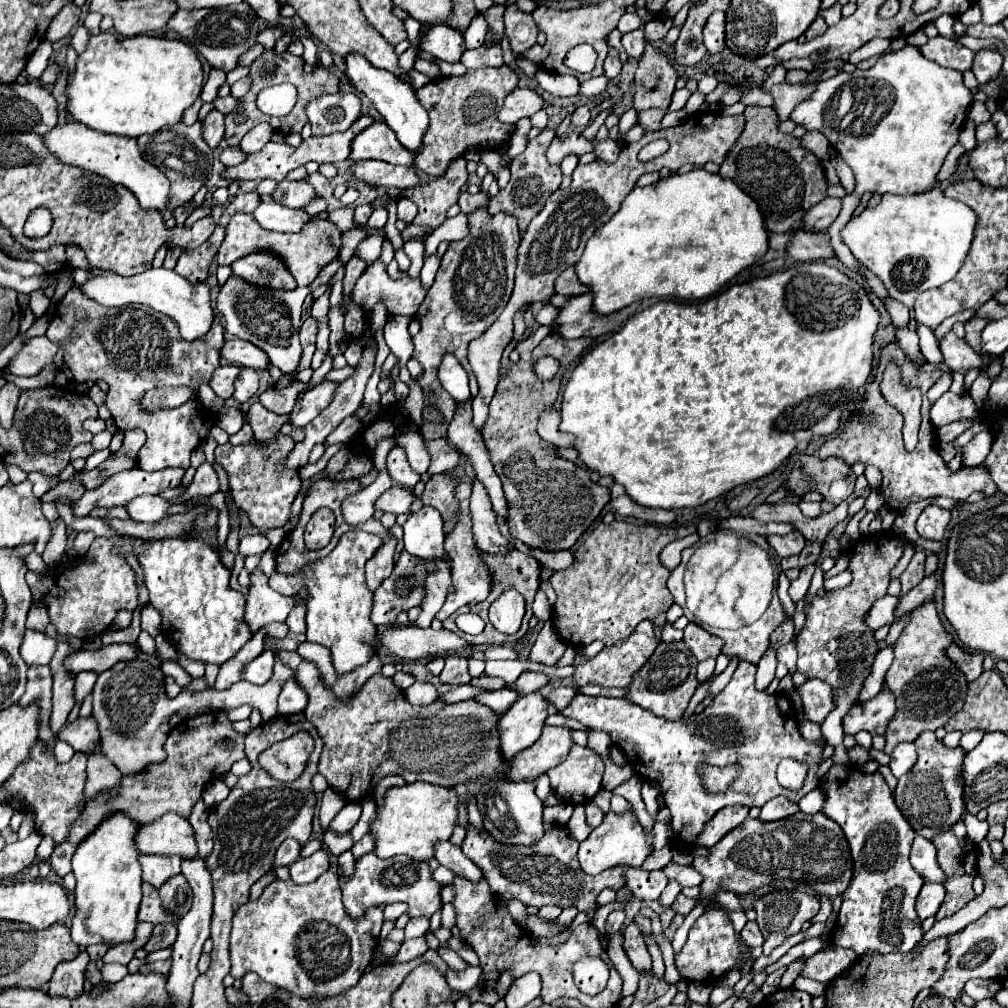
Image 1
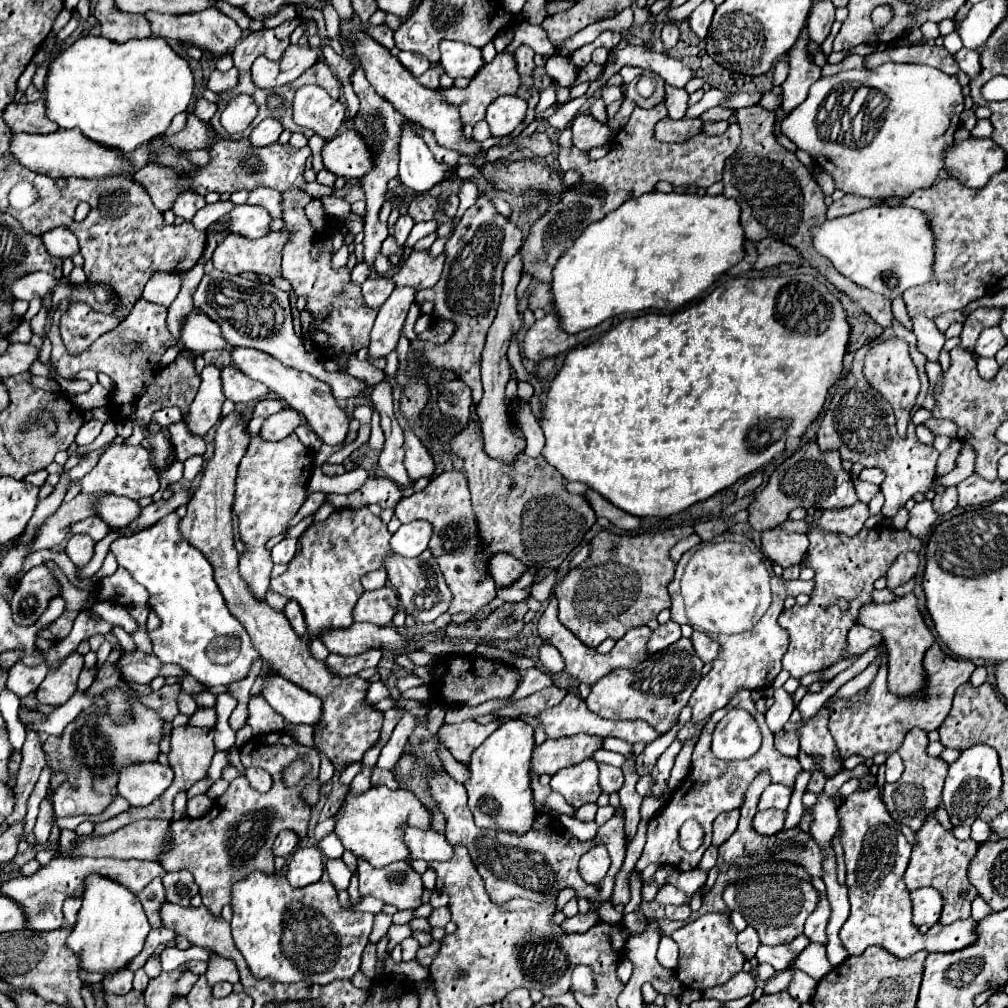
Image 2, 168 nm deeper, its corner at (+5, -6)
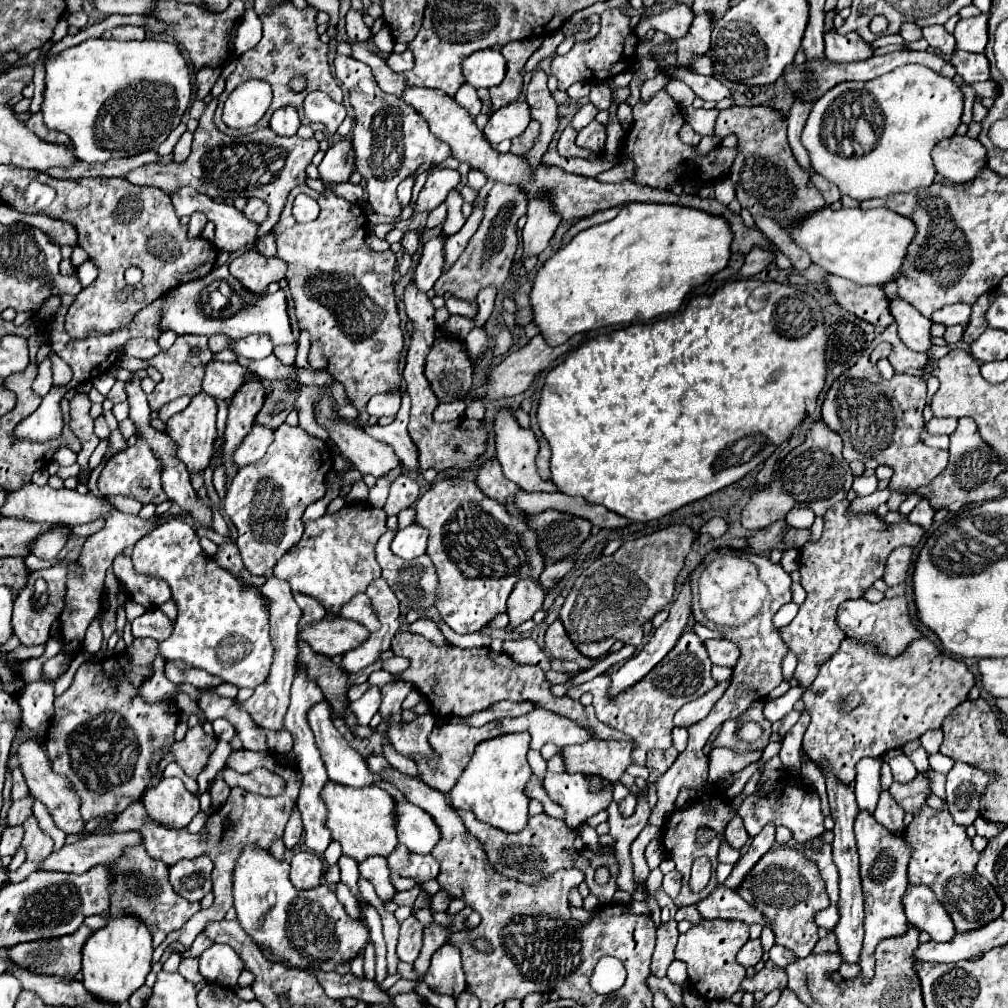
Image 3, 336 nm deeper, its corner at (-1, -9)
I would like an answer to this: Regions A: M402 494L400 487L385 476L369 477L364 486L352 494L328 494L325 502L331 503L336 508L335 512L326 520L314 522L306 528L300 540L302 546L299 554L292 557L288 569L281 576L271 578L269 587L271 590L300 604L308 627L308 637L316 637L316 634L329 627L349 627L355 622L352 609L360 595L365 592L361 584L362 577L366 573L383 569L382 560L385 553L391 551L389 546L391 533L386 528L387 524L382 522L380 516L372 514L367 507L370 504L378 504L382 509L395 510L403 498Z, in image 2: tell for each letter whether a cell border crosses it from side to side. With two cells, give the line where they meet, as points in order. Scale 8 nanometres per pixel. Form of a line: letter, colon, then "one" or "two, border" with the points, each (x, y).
A: two, border (366, 507), (343, 507), (336, 509)

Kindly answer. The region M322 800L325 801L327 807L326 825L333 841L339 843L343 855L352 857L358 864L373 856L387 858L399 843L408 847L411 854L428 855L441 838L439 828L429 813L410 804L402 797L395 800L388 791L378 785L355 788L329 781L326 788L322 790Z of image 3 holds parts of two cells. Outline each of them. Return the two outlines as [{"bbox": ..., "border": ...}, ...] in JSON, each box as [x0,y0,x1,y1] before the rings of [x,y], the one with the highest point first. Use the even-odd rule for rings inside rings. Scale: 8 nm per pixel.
[{"bbox":[322,781,399,864],"border":[[[329,781],[322,790],[322,800],[327,807],[327,829],[333,841],[341,846],[343,855],[352,857],[359,864],[373,856],[387,858],[396,849],[399,842],[395,799],[388,791],[378,785],[355,788]]]},{"bbox":[395,797,441,854],"border":[[[402,797],[395,800],[395,816],[398,842],[408,847],[411,854],[431,854],[441,838],[434,818]]]}]

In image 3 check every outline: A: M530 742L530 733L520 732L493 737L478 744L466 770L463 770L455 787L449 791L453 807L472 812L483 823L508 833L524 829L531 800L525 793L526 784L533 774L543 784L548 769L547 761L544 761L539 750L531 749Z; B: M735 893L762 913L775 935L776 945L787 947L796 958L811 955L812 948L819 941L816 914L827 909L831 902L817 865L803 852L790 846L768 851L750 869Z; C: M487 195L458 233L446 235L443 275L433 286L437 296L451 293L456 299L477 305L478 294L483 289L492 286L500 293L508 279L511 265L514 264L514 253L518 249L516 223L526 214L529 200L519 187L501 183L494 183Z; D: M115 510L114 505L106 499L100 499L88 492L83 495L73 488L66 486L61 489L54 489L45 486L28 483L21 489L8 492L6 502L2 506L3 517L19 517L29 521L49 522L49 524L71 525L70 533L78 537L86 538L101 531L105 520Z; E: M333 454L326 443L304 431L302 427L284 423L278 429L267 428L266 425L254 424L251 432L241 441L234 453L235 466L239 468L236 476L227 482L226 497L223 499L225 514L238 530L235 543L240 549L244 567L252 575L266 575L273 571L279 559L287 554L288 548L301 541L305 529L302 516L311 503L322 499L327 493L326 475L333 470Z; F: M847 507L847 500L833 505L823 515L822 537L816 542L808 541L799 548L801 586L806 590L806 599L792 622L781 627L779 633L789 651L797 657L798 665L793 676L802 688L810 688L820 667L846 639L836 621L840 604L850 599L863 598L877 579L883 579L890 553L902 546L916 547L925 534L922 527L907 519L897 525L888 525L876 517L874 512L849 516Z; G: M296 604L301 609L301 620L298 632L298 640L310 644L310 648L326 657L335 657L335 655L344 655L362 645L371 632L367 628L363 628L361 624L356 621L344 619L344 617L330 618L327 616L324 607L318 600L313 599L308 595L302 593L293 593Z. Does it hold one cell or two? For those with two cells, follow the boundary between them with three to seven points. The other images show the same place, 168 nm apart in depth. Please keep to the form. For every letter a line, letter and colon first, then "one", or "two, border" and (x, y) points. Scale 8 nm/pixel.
A: two, border (530, 748), (525, 757), (533, 773)
B: one
C: two, border (485, 200), (482, 205), (482, 215), (479, 224), (467, 241), (463, 251), (443, 272)
D: two, border (104, 520), (99, 518), (77, 524), (73, 528)
E: two, border (274, 430), (273, 440), (265, 453), (257, 460), (239, 468)
F: one
G: two, border (327, 616), (311, 623), (300, 625)

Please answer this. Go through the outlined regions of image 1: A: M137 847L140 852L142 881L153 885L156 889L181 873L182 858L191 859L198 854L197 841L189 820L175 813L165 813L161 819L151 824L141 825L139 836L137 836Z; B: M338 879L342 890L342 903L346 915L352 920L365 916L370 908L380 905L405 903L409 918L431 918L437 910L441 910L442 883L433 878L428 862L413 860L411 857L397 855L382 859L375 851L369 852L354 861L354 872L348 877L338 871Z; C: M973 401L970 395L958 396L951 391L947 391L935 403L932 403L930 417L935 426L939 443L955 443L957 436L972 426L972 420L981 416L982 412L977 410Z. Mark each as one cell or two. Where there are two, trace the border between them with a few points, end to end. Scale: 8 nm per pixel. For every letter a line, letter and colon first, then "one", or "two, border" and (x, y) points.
A: two, border (140, 854), (178, 855), (181, 859)
B: one
C: two, border (971, 421), (968, 418), (958, 419), (935, 428)

